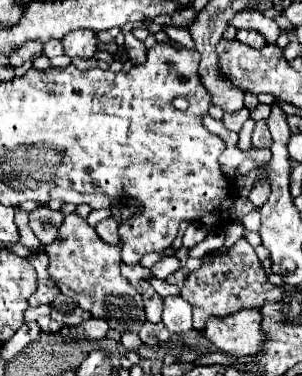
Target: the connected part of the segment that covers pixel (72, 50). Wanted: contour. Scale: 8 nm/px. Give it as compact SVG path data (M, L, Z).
M70 31L70 35L62 39L62 45L68 57L92 59L98 51L98 39L92 31Z

